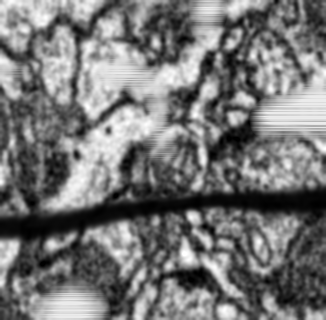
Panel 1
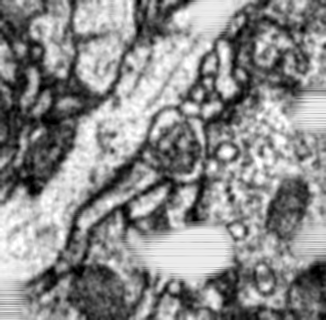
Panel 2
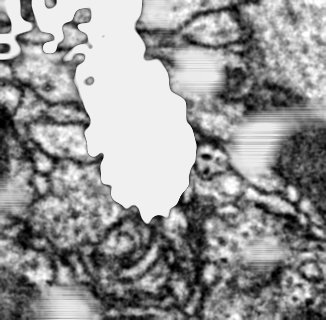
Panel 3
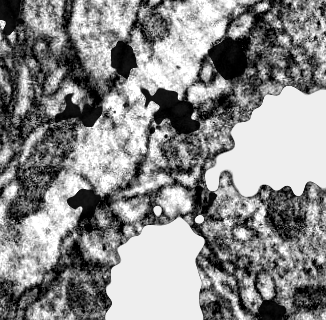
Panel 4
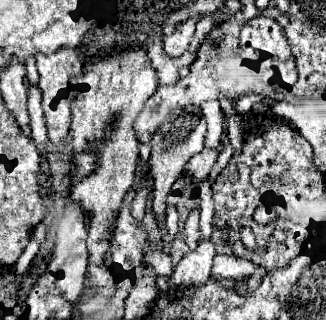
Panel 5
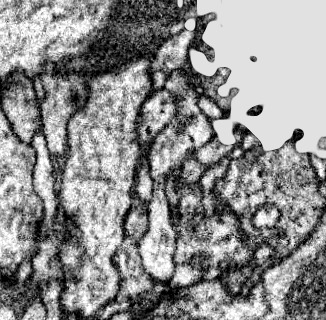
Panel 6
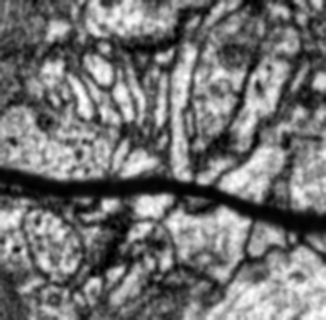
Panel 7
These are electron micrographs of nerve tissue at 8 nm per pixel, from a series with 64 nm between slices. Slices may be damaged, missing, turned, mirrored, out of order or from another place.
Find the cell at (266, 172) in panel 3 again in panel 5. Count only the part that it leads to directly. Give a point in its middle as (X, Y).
(178, 44)

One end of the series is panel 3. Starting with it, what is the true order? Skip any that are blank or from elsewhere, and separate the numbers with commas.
3, 6, 5, 7, 1, 2, 4

